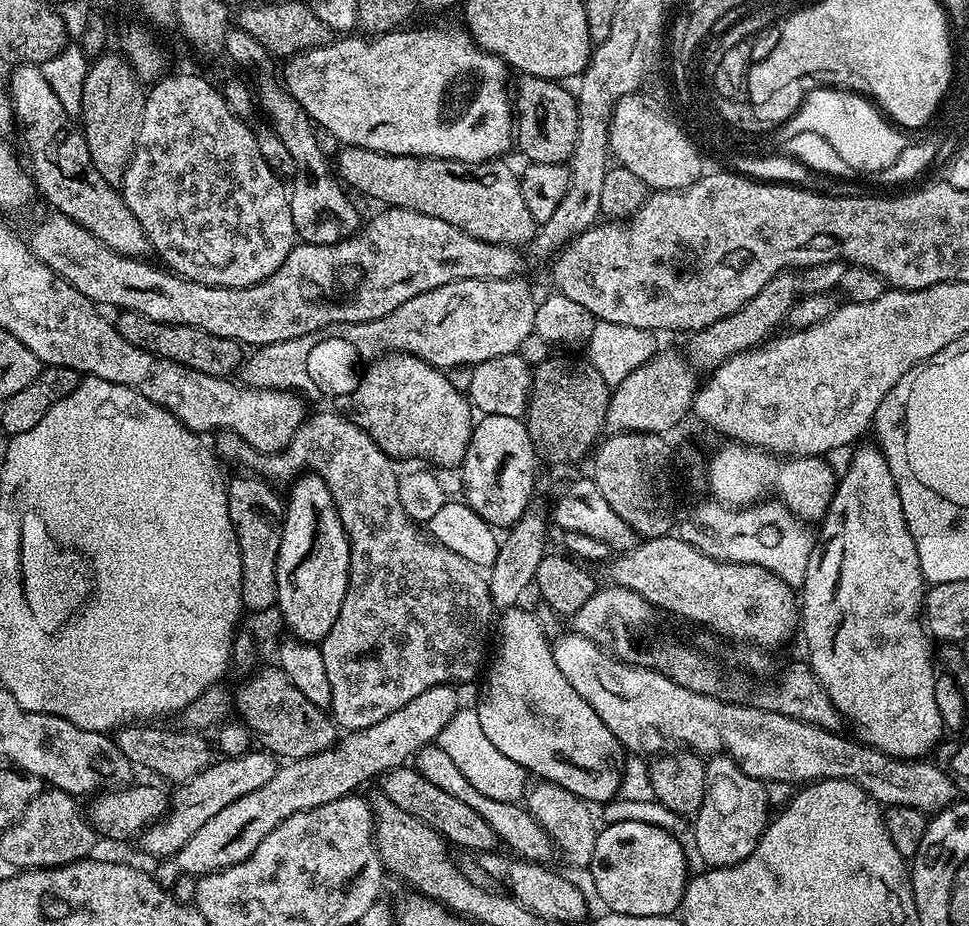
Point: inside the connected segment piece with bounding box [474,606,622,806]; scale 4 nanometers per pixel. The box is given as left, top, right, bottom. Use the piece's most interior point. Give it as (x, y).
(528, 710)

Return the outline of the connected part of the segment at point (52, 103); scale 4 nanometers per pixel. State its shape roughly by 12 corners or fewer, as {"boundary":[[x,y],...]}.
{"boundary":[[39,67],[6,93],[28,124],[31,180],[110,250],[150,245],[123,195],[94,170],[83,131]]}

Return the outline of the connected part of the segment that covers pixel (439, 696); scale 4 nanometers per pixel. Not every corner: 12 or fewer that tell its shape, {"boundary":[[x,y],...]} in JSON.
{"boundary":[[439,684],[325,752],[277,767],[161,859],[156,883],[223,872],[283,820],[351,796],[439,741]]}

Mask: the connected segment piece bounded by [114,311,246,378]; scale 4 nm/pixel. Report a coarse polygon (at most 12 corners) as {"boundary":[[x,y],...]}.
{"boundary":[[121,311],[118,334],[155,356],[228,378],[245,349],[194,326]]}

